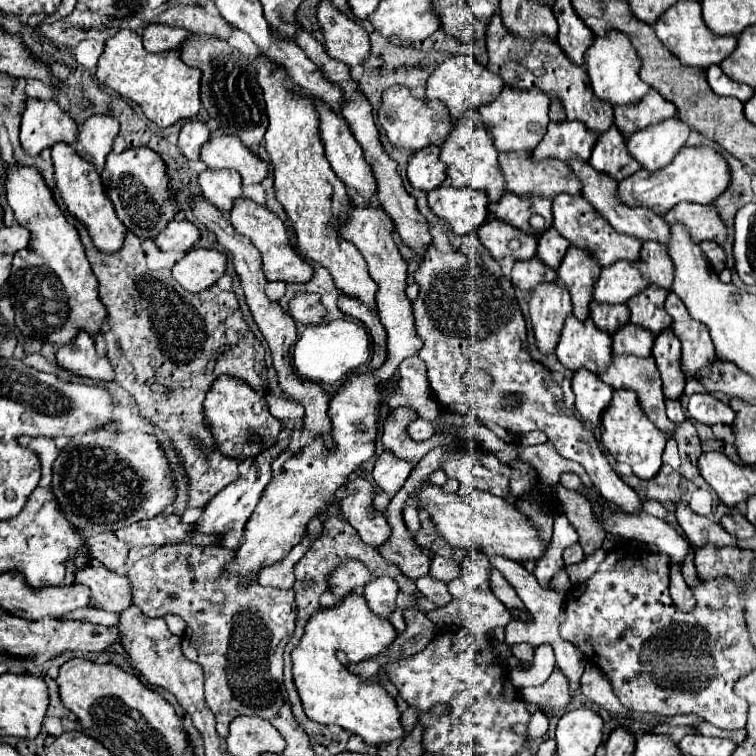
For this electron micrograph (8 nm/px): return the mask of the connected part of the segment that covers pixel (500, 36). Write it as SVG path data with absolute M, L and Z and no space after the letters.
M494 14L494 18L490 18L486 28L486 46L488 46L488 68L500 74L506 86L522 90L540 88L550 98L560 98L568 120L580 120L588 124L596 134L612 126L614 122L612 106L606 106L606 102L598 102L598 98L594 98L586 70L570 62L570 58L560 50L556 42L550 42L550 38L538 38L538 42L526 42L526 38L510 34L510 30L502 26L502 18Z

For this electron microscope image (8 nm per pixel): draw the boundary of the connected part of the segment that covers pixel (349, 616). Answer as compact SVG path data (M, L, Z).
M374 578L366 586L366 600L358 594L348 594L334 608L324 608L314 614L306 624L306 632L298 648L292 652L294 684L306 716L318 724L338 724L372 746L402 740L406 736L400 724L400 712L394 698L380 684L352 676L340 662L338 652L346 654L346 658L354 664L382 654L396 638L394 626L384 618L396 610L398 592L400 588L392 578Z

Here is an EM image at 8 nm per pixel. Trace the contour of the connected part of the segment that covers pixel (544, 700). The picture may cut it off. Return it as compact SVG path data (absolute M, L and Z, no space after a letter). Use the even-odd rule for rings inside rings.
M554 670L544 684L534 688L524 688L522 694L526 702L532 702L536 706L546 706L546 710L566 708L570 702L568 678L560 670Z

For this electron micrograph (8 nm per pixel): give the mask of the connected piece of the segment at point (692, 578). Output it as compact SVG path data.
M694 551L690 552L687 555L684 565L682 567L682 574L684 576L684 579L686 580L686 583L691 587L699 583L696 575L694 557L695 557Z

